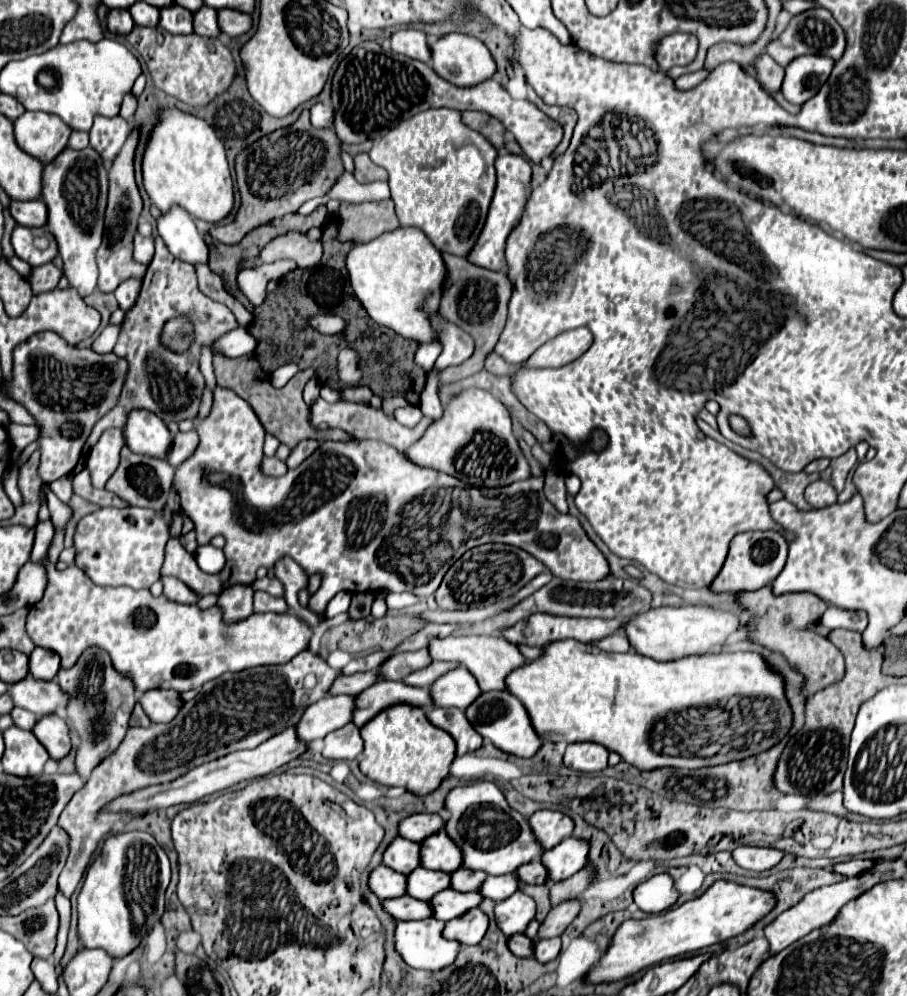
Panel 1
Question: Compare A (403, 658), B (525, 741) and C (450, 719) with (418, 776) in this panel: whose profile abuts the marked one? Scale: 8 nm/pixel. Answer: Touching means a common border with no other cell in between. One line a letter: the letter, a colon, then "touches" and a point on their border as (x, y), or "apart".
A: apart
B: apart
C: touches (443, 731)

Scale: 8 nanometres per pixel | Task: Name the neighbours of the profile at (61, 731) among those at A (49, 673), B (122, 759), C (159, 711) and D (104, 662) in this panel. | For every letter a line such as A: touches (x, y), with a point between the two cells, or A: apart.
A: apart
B: apart
C: apart
D: touches (68, 721)

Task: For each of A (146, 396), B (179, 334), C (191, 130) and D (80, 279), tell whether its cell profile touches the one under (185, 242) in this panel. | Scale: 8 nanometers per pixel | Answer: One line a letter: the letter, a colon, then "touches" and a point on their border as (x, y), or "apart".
A: touches (172, 253)
B: apart
C: touches (184, 210)
D: apart

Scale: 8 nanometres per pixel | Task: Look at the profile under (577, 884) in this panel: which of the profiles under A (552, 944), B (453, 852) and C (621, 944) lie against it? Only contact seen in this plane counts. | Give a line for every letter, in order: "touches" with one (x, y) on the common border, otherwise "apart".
A: apart
B: apart
C: apart

